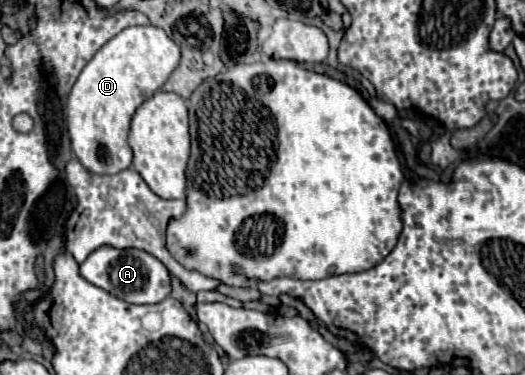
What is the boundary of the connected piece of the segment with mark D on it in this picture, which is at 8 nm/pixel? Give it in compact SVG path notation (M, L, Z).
M132 26L124 28L120 34L116 34L112 40L108 40L96 56L84 66L80 72L70 98L68 98L68 132L72 138L72 150L76 158L94 174L116 174L132 164L132 148L128 144L128 132L130 132L130 122L132 114L142 106L152 94L156 94L170 74L178 68L182 60L180 46L164 34L158 26Z

